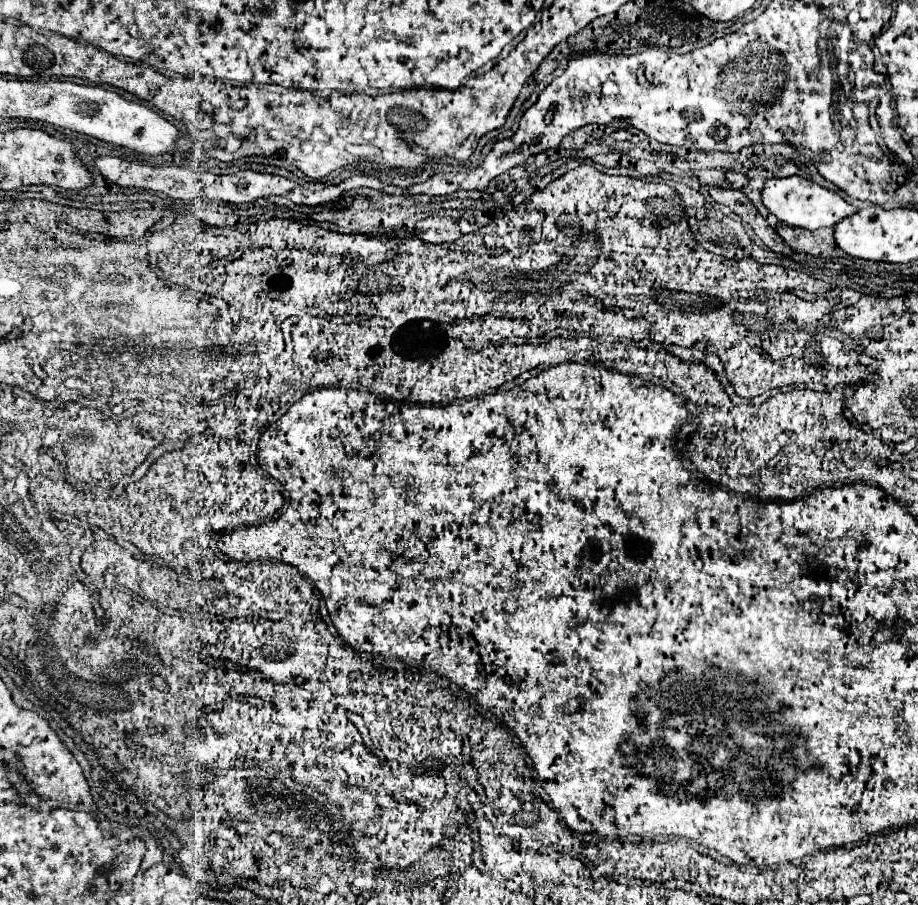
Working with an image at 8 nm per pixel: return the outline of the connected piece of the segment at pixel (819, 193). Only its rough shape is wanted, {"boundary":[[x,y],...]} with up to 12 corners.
{"boundary":[[802,176],[770,178],[762,204],[806,230],[850,216],[838,192]]}

